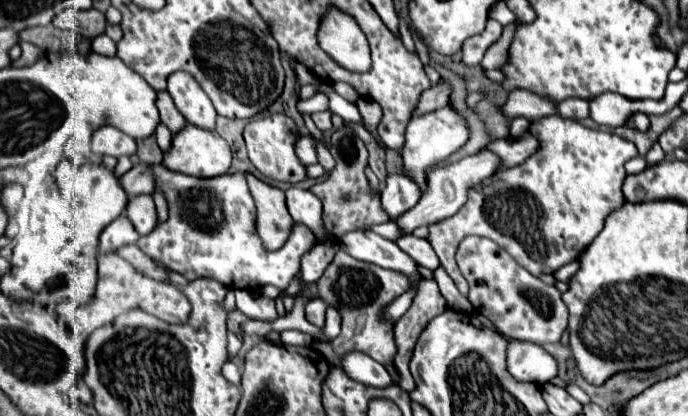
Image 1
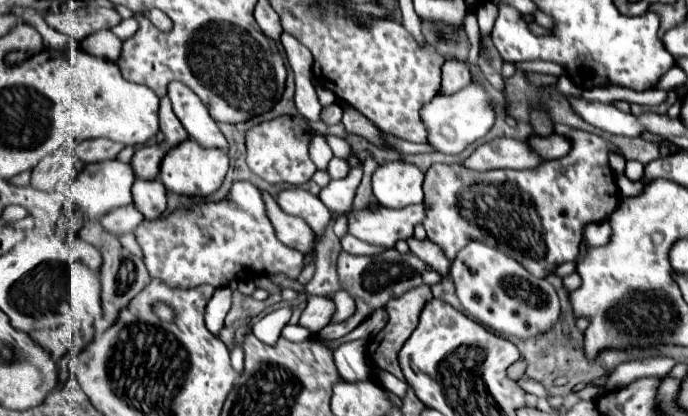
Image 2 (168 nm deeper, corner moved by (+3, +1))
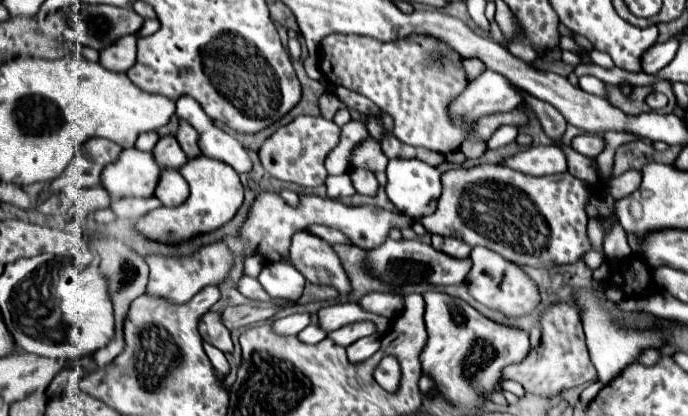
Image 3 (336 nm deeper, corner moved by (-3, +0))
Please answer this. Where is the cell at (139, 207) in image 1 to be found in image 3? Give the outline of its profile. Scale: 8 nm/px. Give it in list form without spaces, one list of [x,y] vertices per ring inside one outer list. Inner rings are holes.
[[[162,170],[154,196],[160,198],[164,206],[180,206],[188,198],[188,184],[178,170]]]

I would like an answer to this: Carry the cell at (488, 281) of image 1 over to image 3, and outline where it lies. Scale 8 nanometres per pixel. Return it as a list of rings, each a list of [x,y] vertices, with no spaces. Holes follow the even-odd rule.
[[[476,246],[470,254],[470,258],[474,264],[466,278],[466,286],[480,304],[500,310],[506,316],[526,316],[536,308],[536,304],[540,302],[540,292],[538,292],[536,284],[516,264],[508,262],[506,258],[498,256],[496,252],[492,252],[484,246]]]

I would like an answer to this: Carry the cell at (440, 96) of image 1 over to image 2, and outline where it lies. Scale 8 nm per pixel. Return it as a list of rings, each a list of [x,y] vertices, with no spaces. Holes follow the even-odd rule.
[[[448,59],[444,65],[442,65],[442,87],[440,87],[440,95],[450,95],[454,91],[460,91],[462,87],[466,87],[468,83],[472,81],[470,77],[470,71],[466,67],[464,61],[454,61],[454,59]]]

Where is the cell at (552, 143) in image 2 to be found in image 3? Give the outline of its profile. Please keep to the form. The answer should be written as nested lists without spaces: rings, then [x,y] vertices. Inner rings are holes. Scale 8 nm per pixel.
[[[582,134],[572,140],[572,148],[588,158],[596,158],[606,146],[606,140],[602,136],[592,136],[592,134]]]

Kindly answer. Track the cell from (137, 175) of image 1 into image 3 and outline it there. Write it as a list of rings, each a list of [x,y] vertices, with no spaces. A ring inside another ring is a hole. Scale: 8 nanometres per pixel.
[[[162,136],[154,148],[154,158],[158,162],[160,168],[182,168],[188,158],[186,154],[182,152],[180,144],[176,142],[174,136]]]

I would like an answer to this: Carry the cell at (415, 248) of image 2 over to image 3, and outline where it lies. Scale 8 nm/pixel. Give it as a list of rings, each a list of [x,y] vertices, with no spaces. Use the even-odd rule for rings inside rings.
[[[432,234],[432,246],[436,250],[446,252],[446,254],[456,256],[456,258],[466,258],[472,252],[472,246],[470,244],[464,244],[458,238],[444,238],[444,236],[438,236],[438,234]]]

